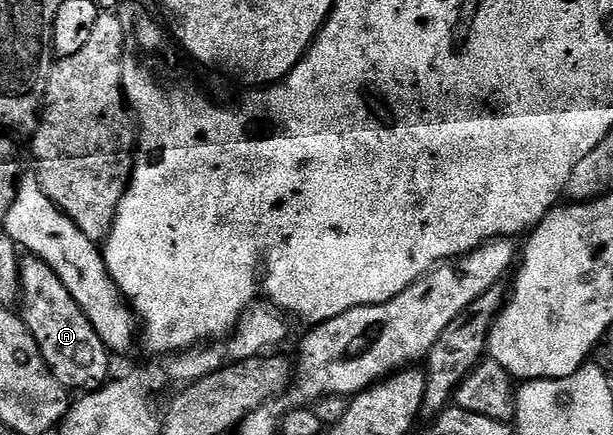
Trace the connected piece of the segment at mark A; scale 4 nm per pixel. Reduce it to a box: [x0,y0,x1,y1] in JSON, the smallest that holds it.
[18,257,113,392]

